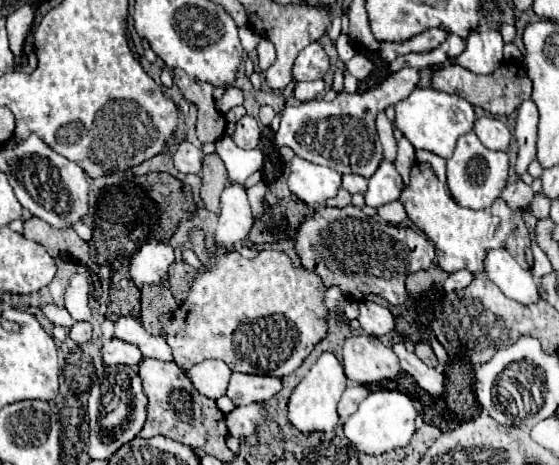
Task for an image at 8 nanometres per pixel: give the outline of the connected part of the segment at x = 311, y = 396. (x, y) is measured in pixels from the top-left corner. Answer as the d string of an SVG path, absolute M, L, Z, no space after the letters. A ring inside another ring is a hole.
M332 352L320 354L316 364L308 370L308 374L296 384L288 400L288 418L300 432L316 432L324 430L330 432L338 424L338 400L346 390L346 376L340 360Z

